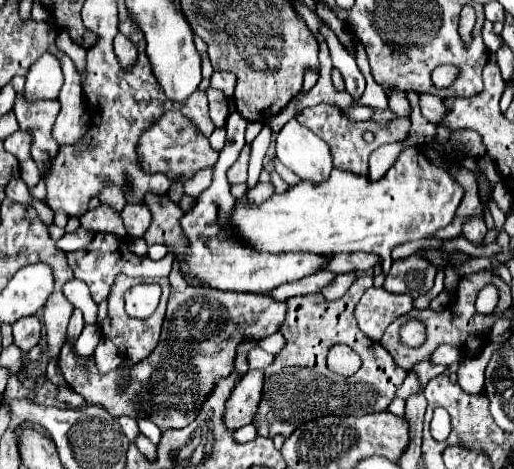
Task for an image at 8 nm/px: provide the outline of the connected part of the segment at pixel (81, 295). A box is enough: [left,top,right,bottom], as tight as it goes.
[64,280,98,324]

